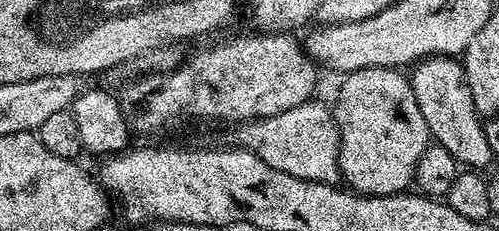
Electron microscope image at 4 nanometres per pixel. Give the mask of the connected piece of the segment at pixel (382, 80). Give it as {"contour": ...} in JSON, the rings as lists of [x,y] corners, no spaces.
{"contour":[[[365,67],[349,72],[338,91],[338,104],[332,107],[339,133],[339,169],[345,186],[360,195],[396,195],[405,192],[415,182],[417,163],[432,143],[428,121],[416,105],[409,78],[392,67]]]}

